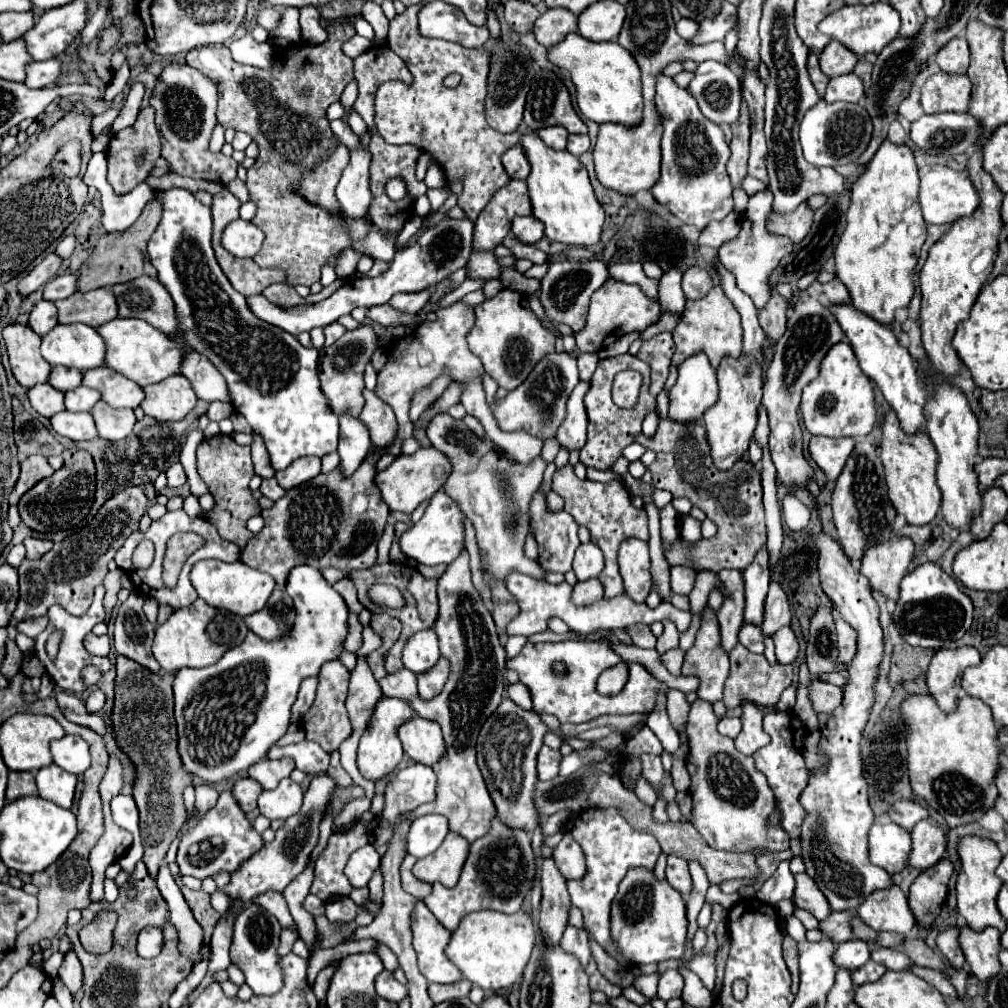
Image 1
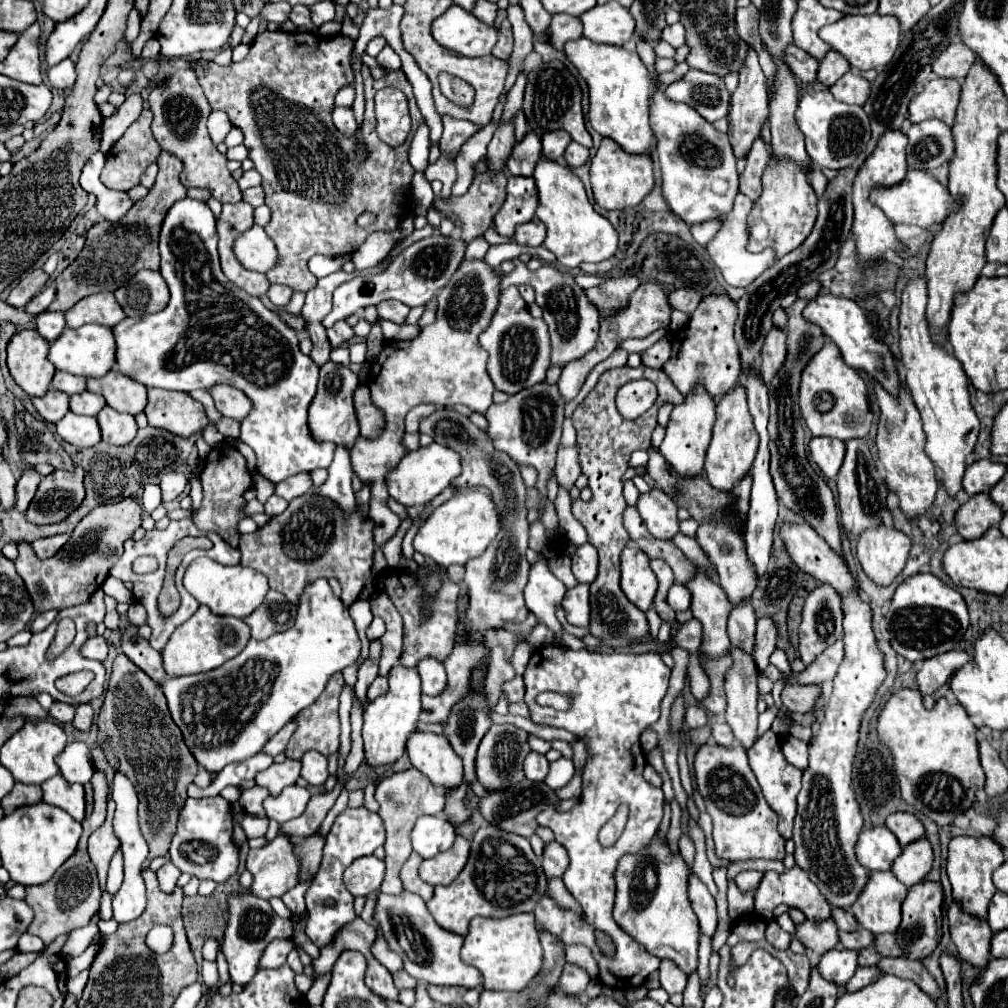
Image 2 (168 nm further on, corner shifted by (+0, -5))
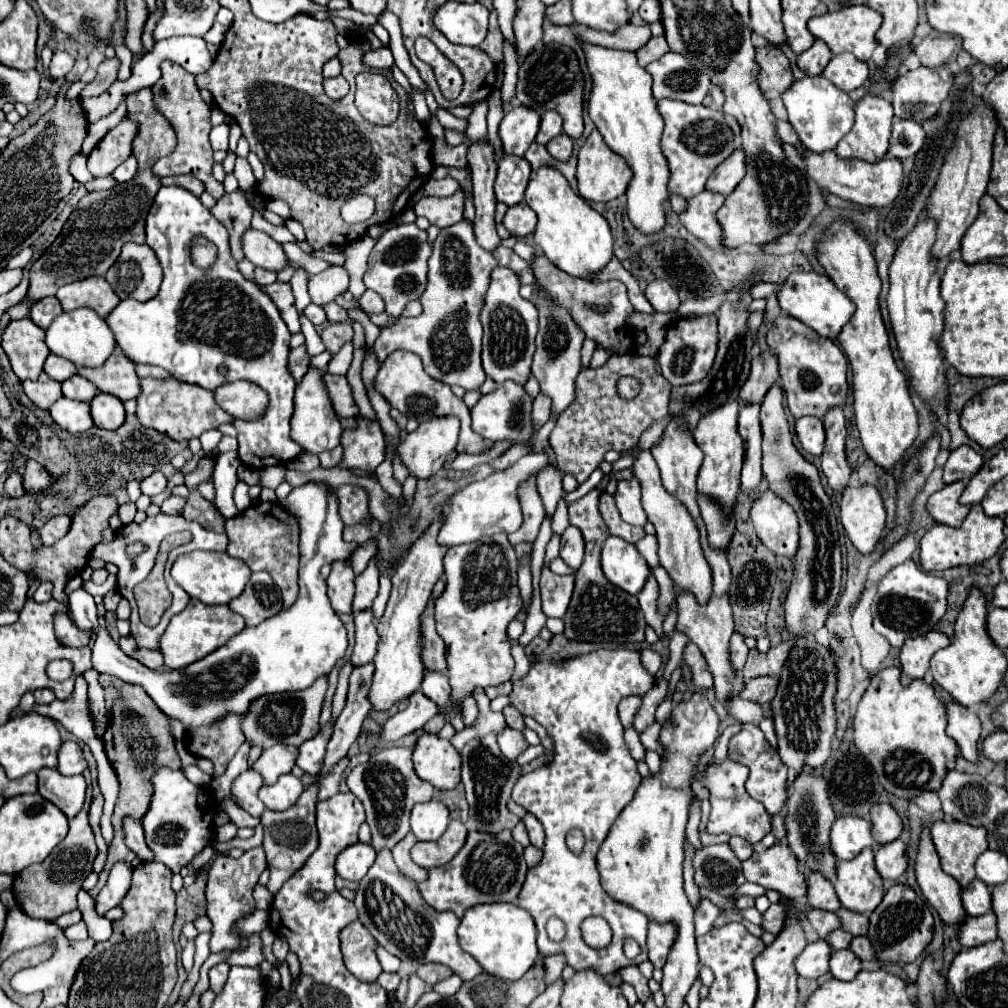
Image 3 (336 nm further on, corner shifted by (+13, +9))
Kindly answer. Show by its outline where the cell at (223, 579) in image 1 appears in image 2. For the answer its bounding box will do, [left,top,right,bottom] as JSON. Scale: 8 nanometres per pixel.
[184,557,268,619]

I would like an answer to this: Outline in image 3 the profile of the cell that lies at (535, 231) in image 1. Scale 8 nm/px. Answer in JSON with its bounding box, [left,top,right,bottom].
[503,203,537,237]

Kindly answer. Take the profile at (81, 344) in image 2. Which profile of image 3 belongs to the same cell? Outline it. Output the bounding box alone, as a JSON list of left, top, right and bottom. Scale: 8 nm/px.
[47,307,117,369]

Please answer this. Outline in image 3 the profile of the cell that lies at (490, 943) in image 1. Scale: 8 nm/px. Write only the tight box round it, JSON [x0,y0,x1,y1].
[459,903,537,981]

